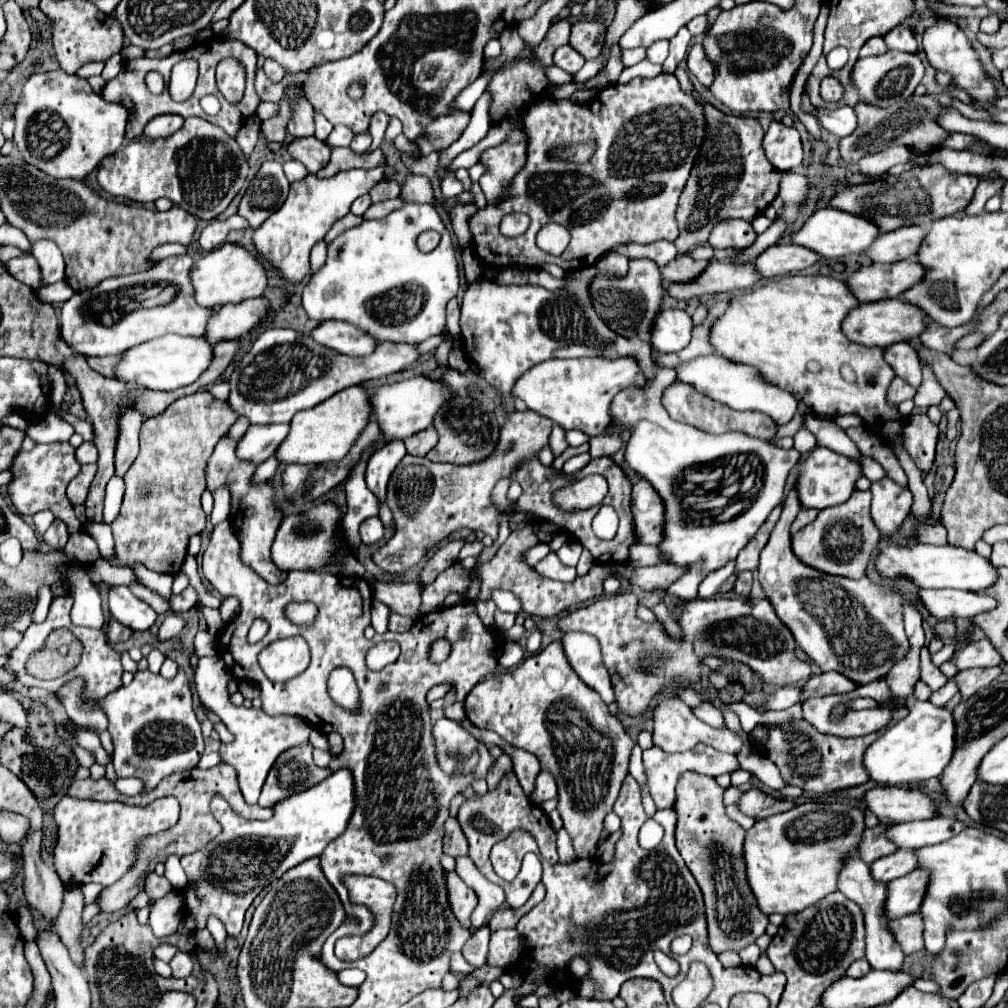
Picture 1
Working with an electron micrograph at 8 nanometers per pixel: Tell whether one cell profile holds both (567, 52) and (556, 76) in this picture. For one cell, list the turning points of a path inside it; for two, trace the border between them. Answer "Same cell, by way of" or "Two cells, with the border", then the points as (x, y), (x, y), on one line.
Two cells, with the border (553, 65), (556, 65), (558, 68), (561, 68), (562, 70), (565, 70), (566, 72), (569, 72), (570, 74), (574, 75)

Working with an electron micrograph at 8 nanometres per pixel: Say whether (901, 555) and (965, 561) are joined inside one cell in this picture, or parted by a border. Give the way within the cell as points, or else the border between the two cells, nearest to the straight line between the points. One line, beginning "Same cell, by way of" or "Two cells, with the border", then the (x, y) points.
Same cell, by way of (910, 568)

